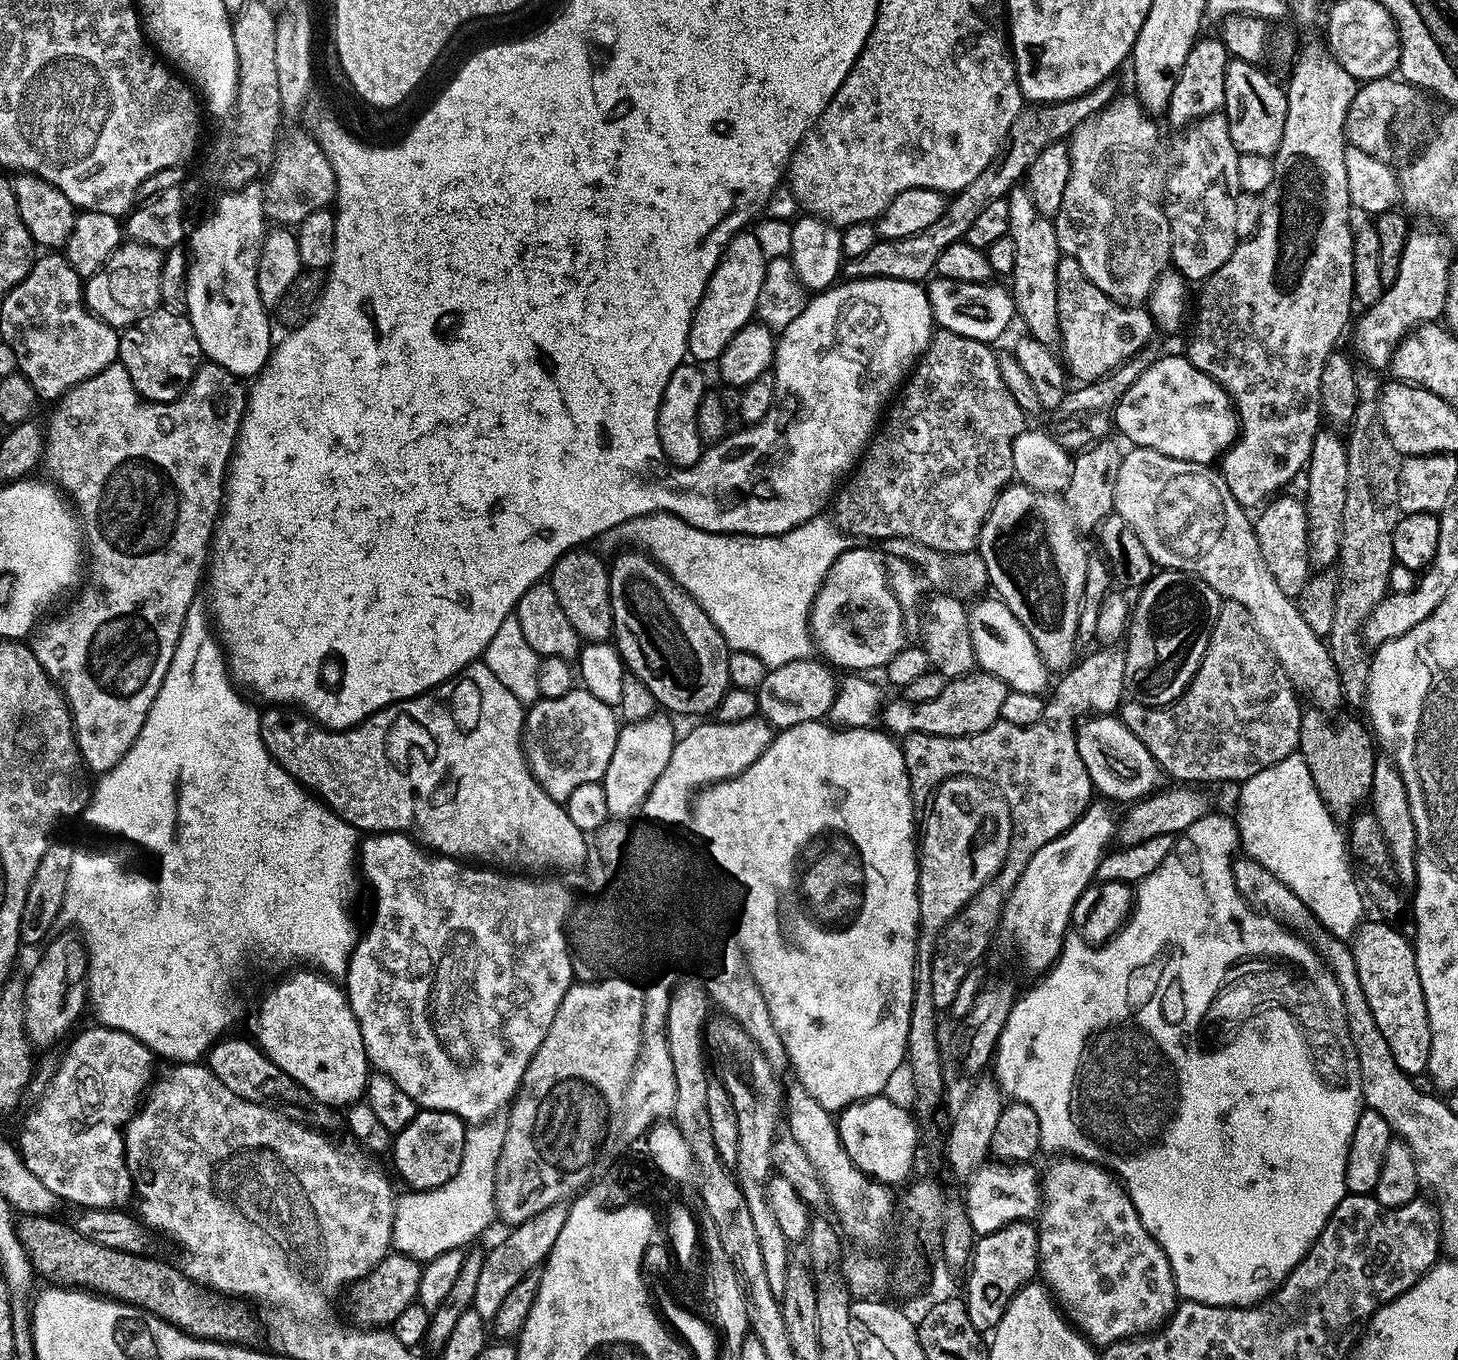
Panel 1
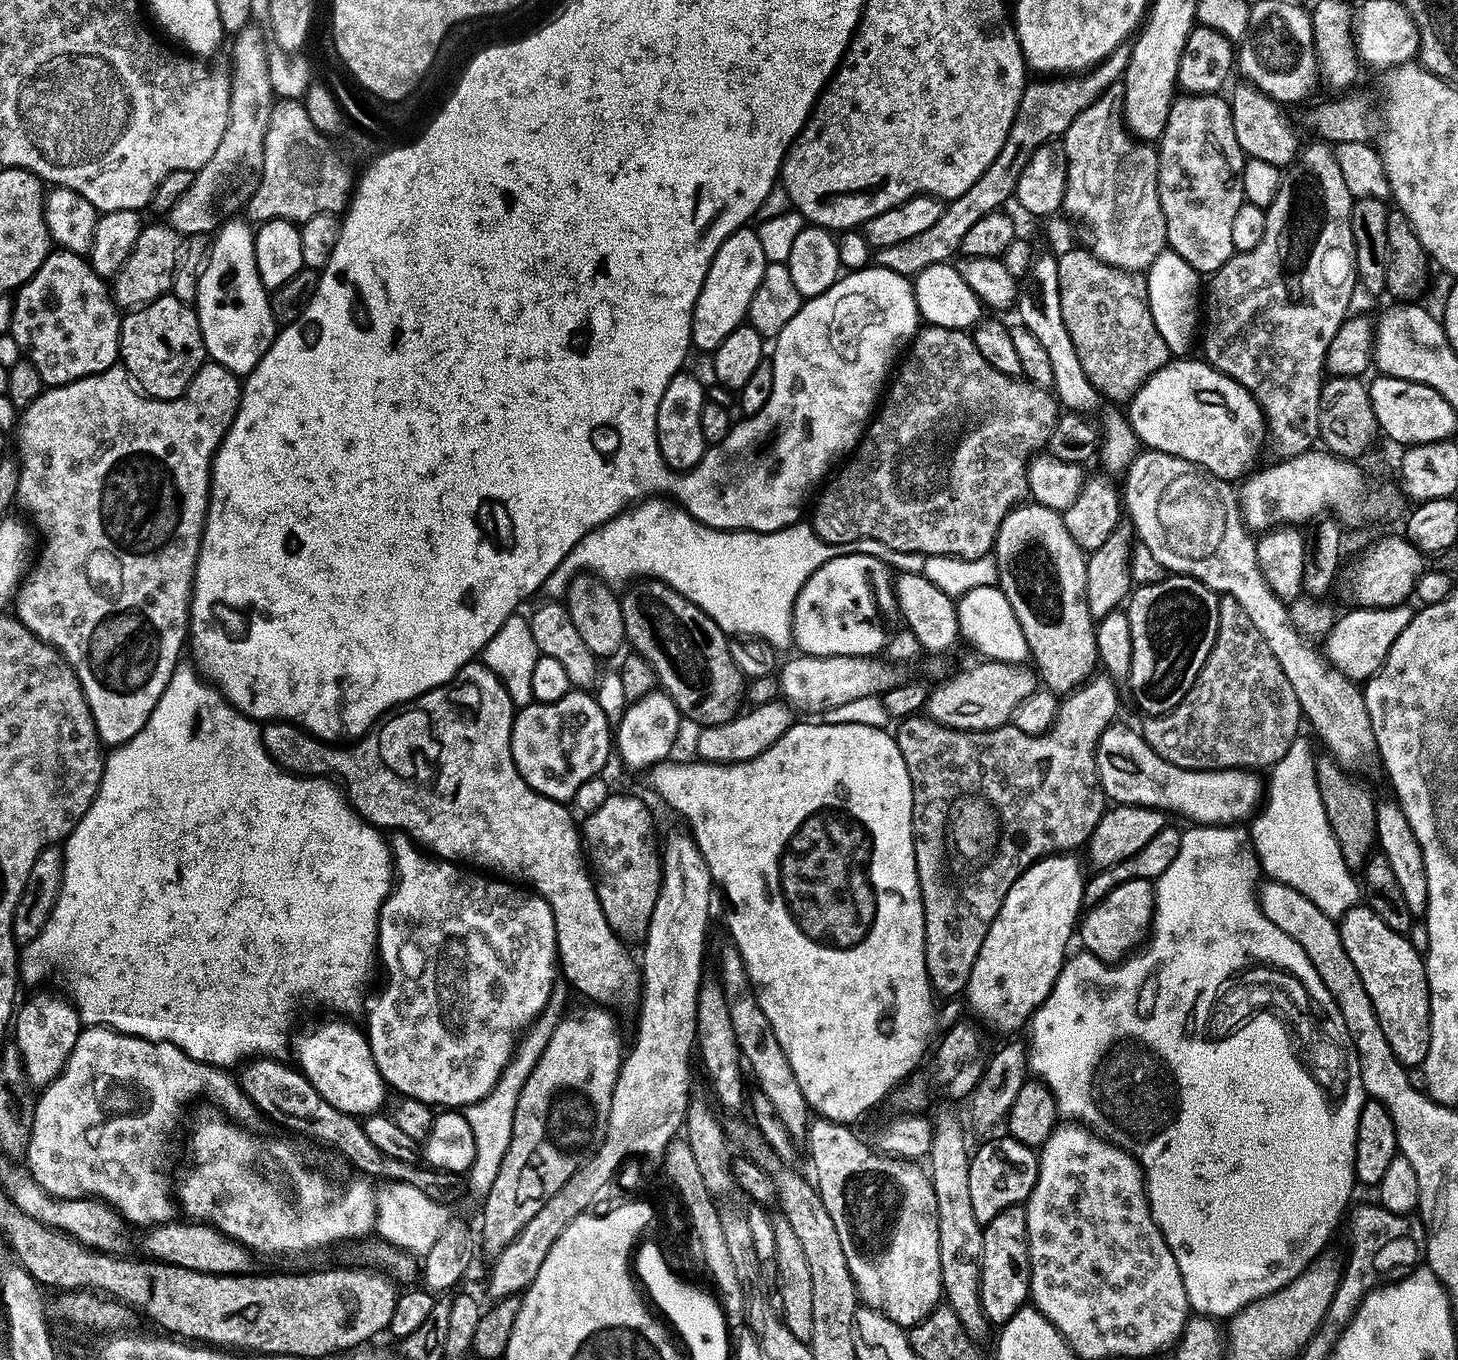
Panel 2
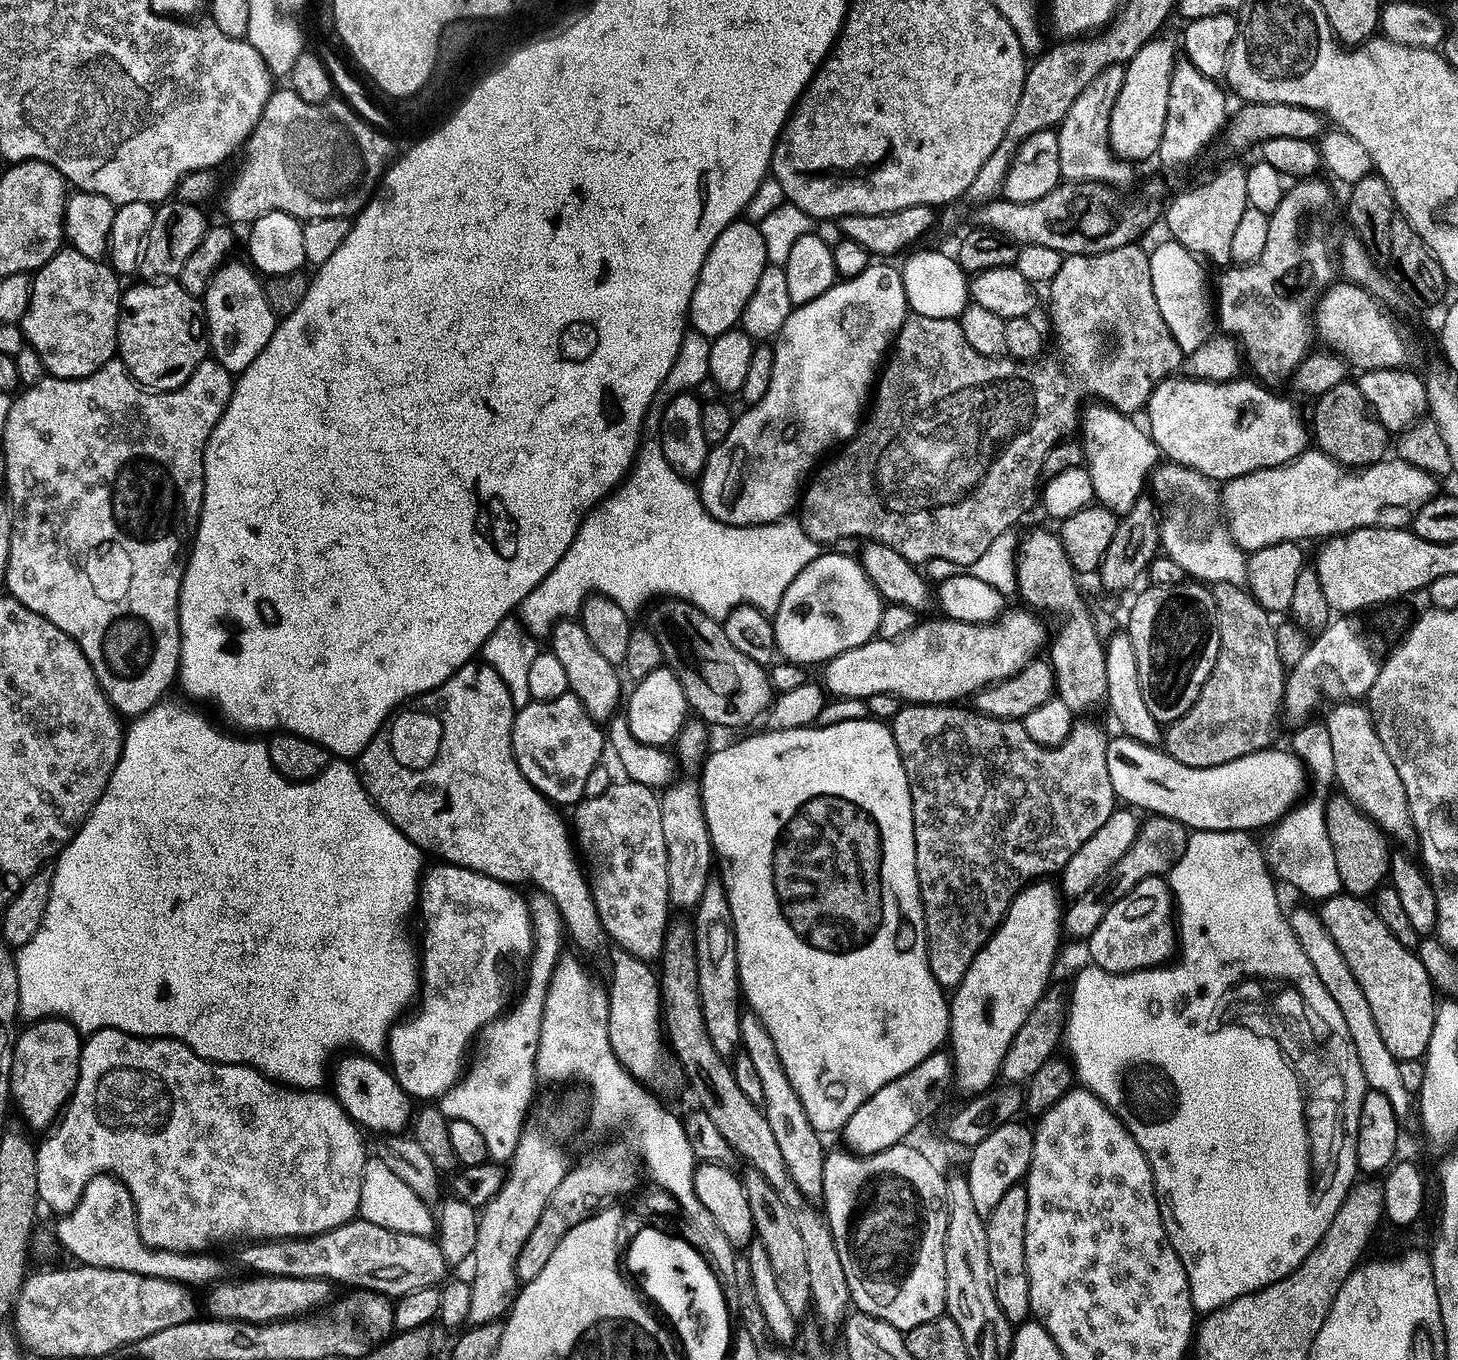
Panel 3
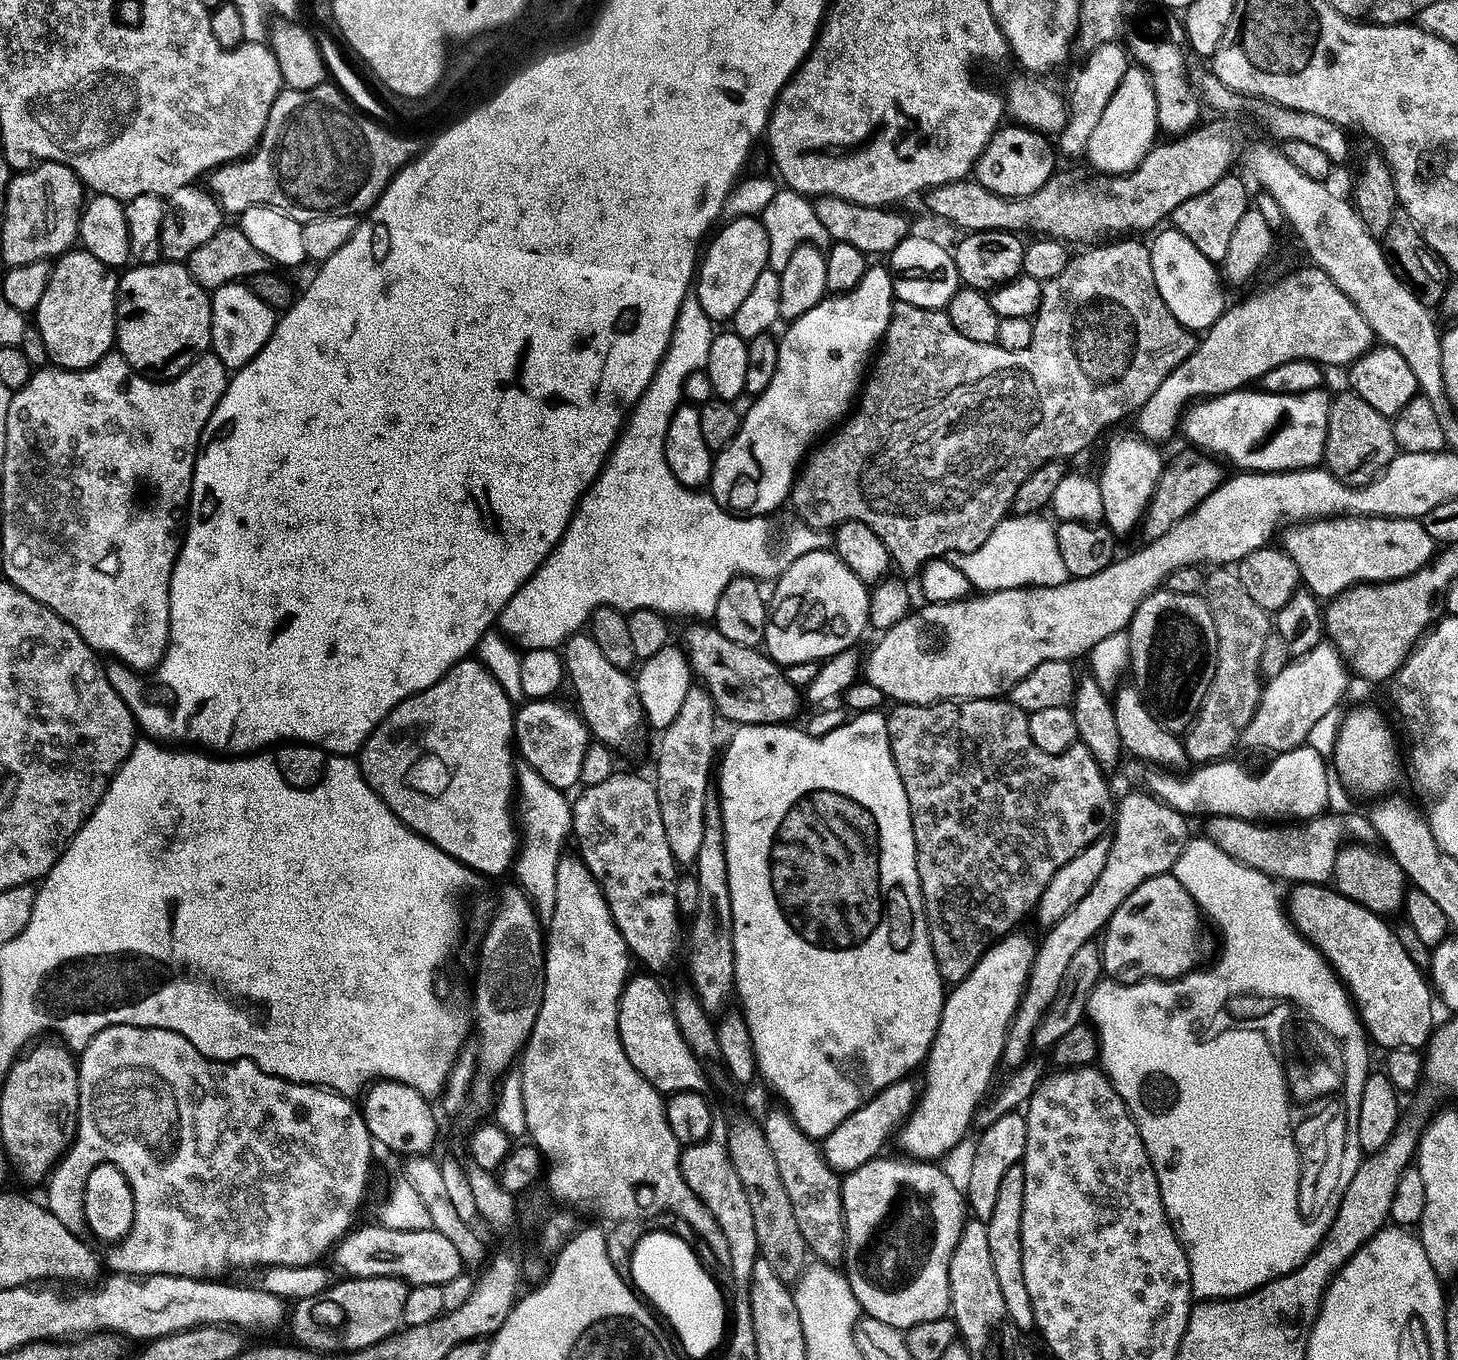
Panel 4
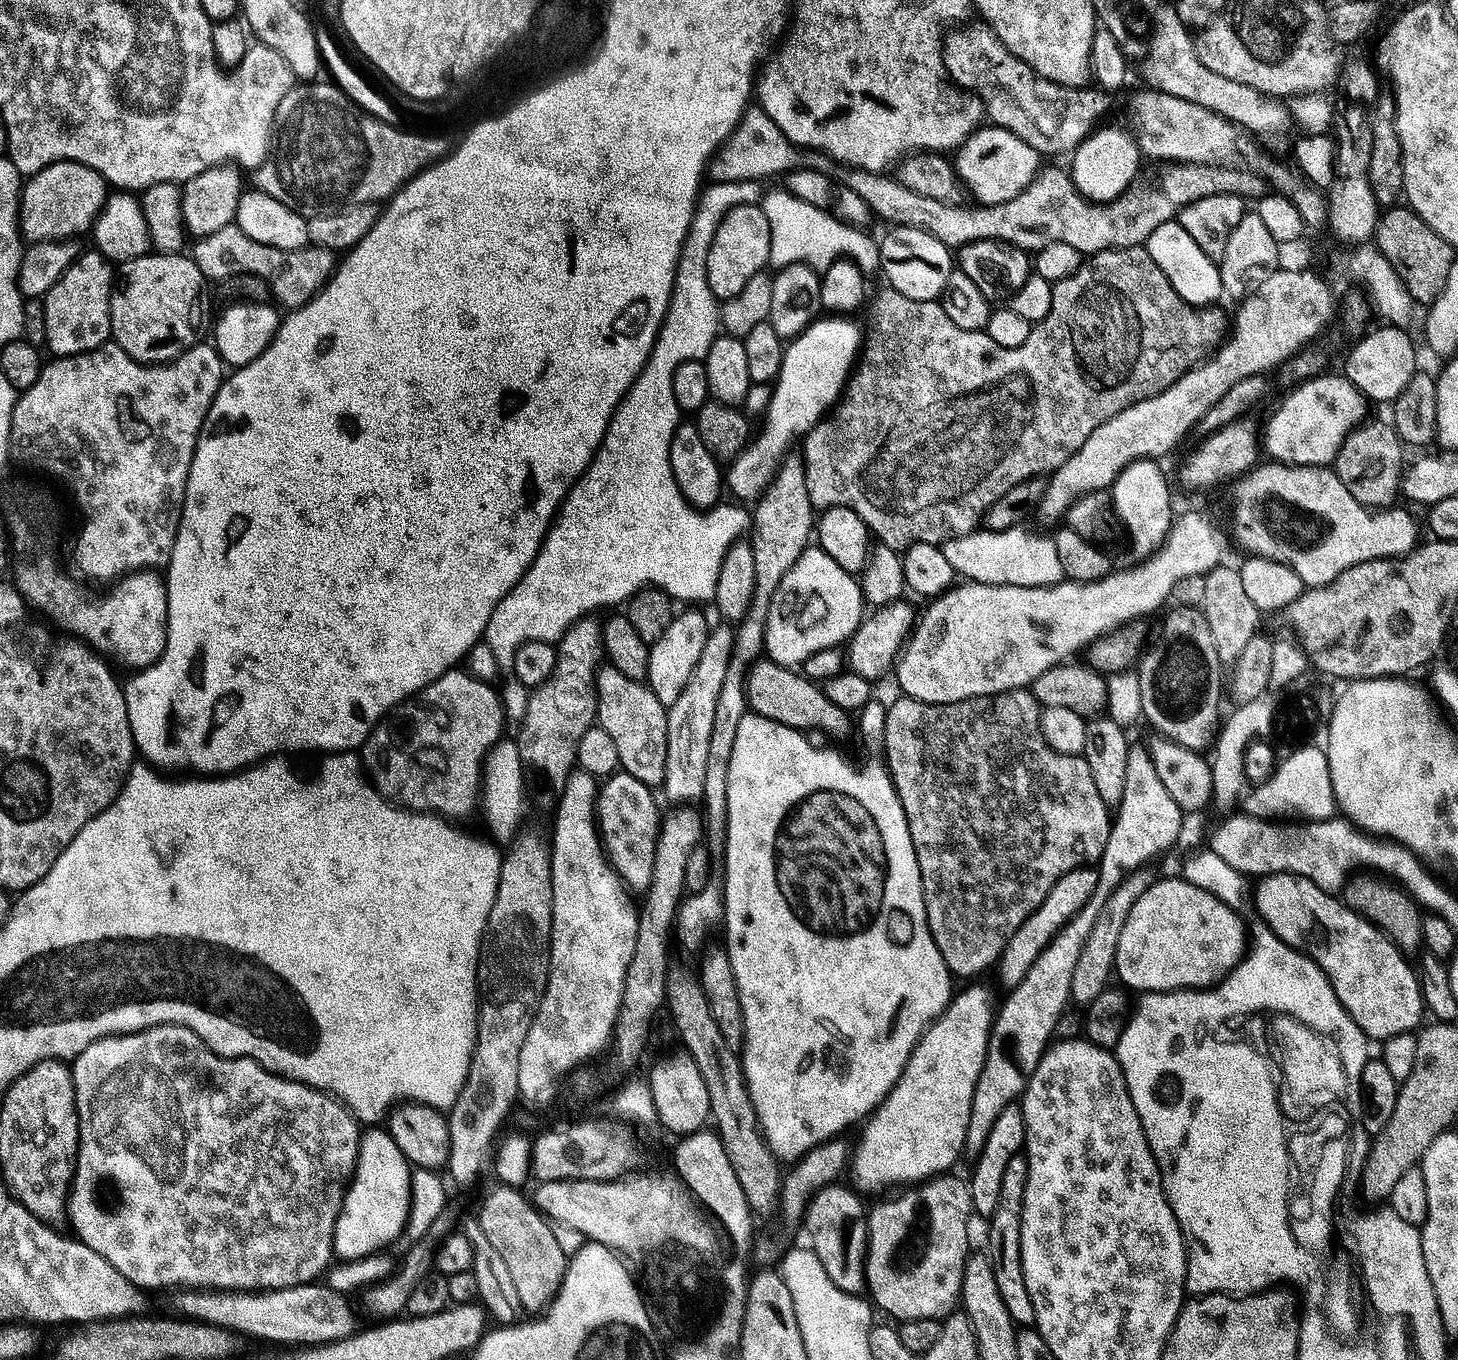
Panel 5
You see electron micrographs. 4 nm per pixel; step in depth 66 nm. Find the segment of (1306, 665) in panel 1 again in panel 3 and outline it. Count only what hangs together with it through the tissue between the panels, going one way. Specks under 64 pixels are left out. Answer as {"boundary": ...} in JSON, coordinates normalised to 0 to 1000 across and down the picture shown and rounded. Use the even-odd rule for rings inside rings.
{"boundary":[[[800,340],[791,347],[790,359],[791,360],[792,359],[797,365],[803,367],[803,371],[806,372],[804,376],[800,379],[799,378],[796,382],[796,399],[799,410],[807,413],[814,424],[822,429],[830,431],[841,429],[854,432],[856,427],[856,409],[846,399],[844,391],[839,385],[839,367],[836,357],[824,347],[805,340]],[[919,516],[914,521],[908,533],[915,551],[914,569],[920,578],[920,583],[943,604],[953,617],[971,624],[973,621],[973,615],[967,599],[964,579],[955,558],[945,543],[940,523],[930,516]]]}

